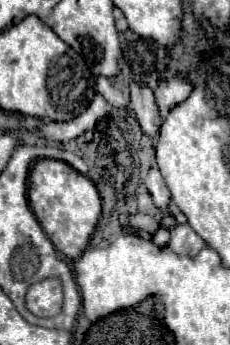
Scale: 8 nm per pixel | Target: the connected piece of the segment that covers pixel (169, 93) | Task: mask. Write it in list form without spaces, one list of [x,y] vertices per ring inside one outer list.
[[[174,76],[174,78],[160,80],[158,88],[154,90],[160,116],[166,118],[174,106],[178,106],[190,96],[190,92],[192,92],[192,86],[188,82],[188,76]]]

